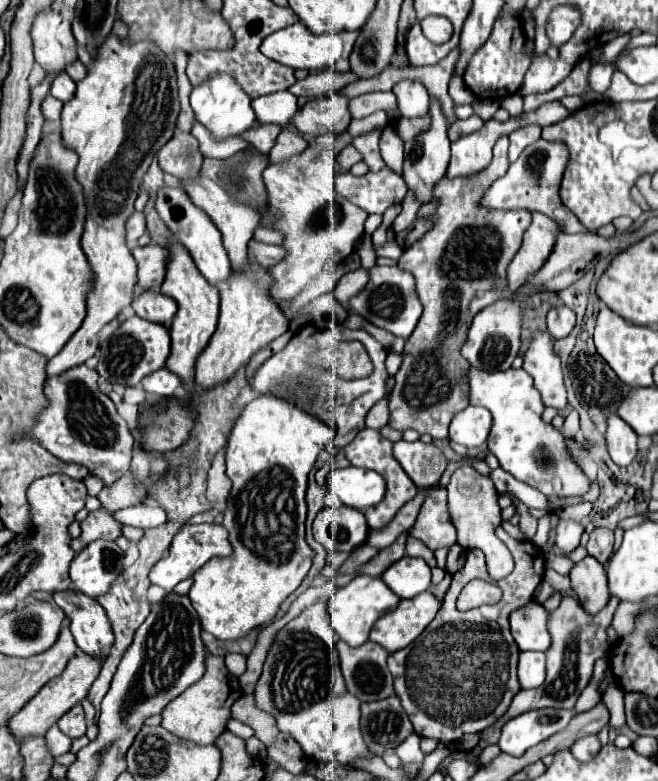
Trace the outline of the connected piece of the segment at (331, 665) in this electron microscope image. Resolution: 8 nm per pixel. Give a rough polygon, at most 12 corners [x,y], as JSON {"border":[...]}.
{"border":[[325,602],[277,632],[255,686],[307,758],[371,752]]}

